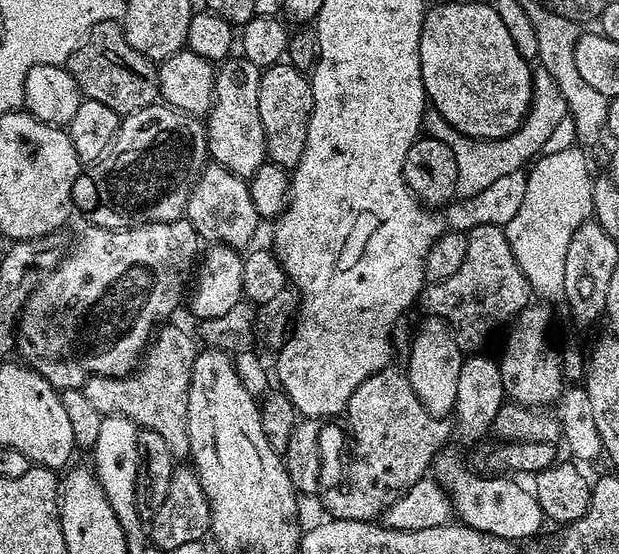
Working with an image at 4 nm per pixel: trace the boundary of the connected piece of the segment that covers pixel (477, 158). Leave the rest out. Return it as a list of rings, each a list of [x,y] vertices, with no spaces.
[[[538,67],[533,74],[533,94],[531,108],[521,125],[515,133],[508,138],[497,138],[494,140],[480,140],[469,138],[466,134],[460,134],[454,127],[439,115],[431,112],[425,118],[425,130],[428,135],[453,148],[453,156],[457,156],[457,191],[463,198],[472,198],[475,194],[480,194],[493,180],[513,172],[517,168],[515,156],[519,148],[525,147],[528,142],[541,144],[555,130],[559,122],[567,116],[567,104],[560,94],[558,86],[552,81],[548,70]]]

